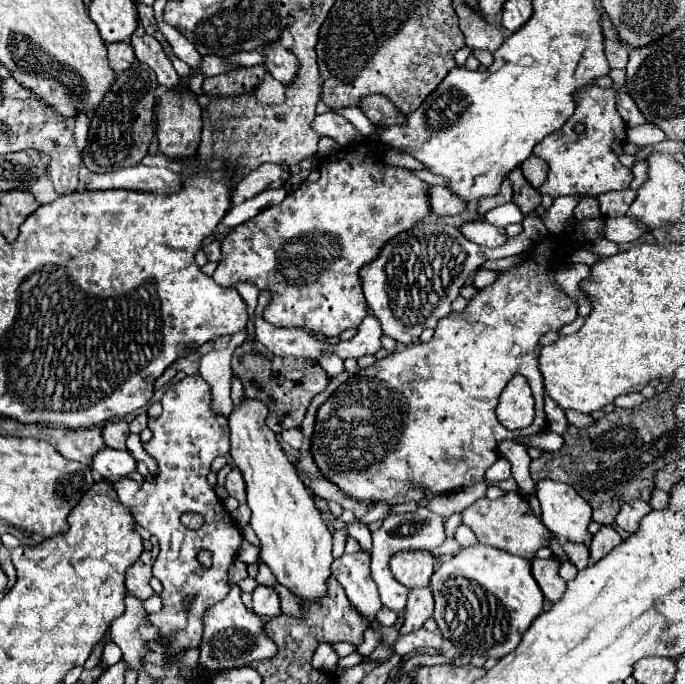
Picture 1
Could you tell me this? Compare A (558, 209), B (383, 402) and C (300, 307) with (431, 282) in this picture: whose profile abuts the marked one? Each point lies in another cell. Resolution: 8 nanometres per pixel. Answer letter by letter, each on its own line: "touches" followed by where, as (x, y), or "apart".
A: touches (544, 225)
B: touches (535, 244)
C: touches (376, 257)

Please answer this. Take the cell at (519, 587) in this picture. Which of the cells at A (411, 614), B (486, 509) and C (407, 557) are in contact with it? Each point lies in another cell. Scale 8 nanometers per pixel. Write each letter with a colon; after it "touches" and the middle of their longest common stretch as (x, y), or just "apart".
A: touches (433, 599)
B: touches (504, 550)
C: touches (431, 576)

